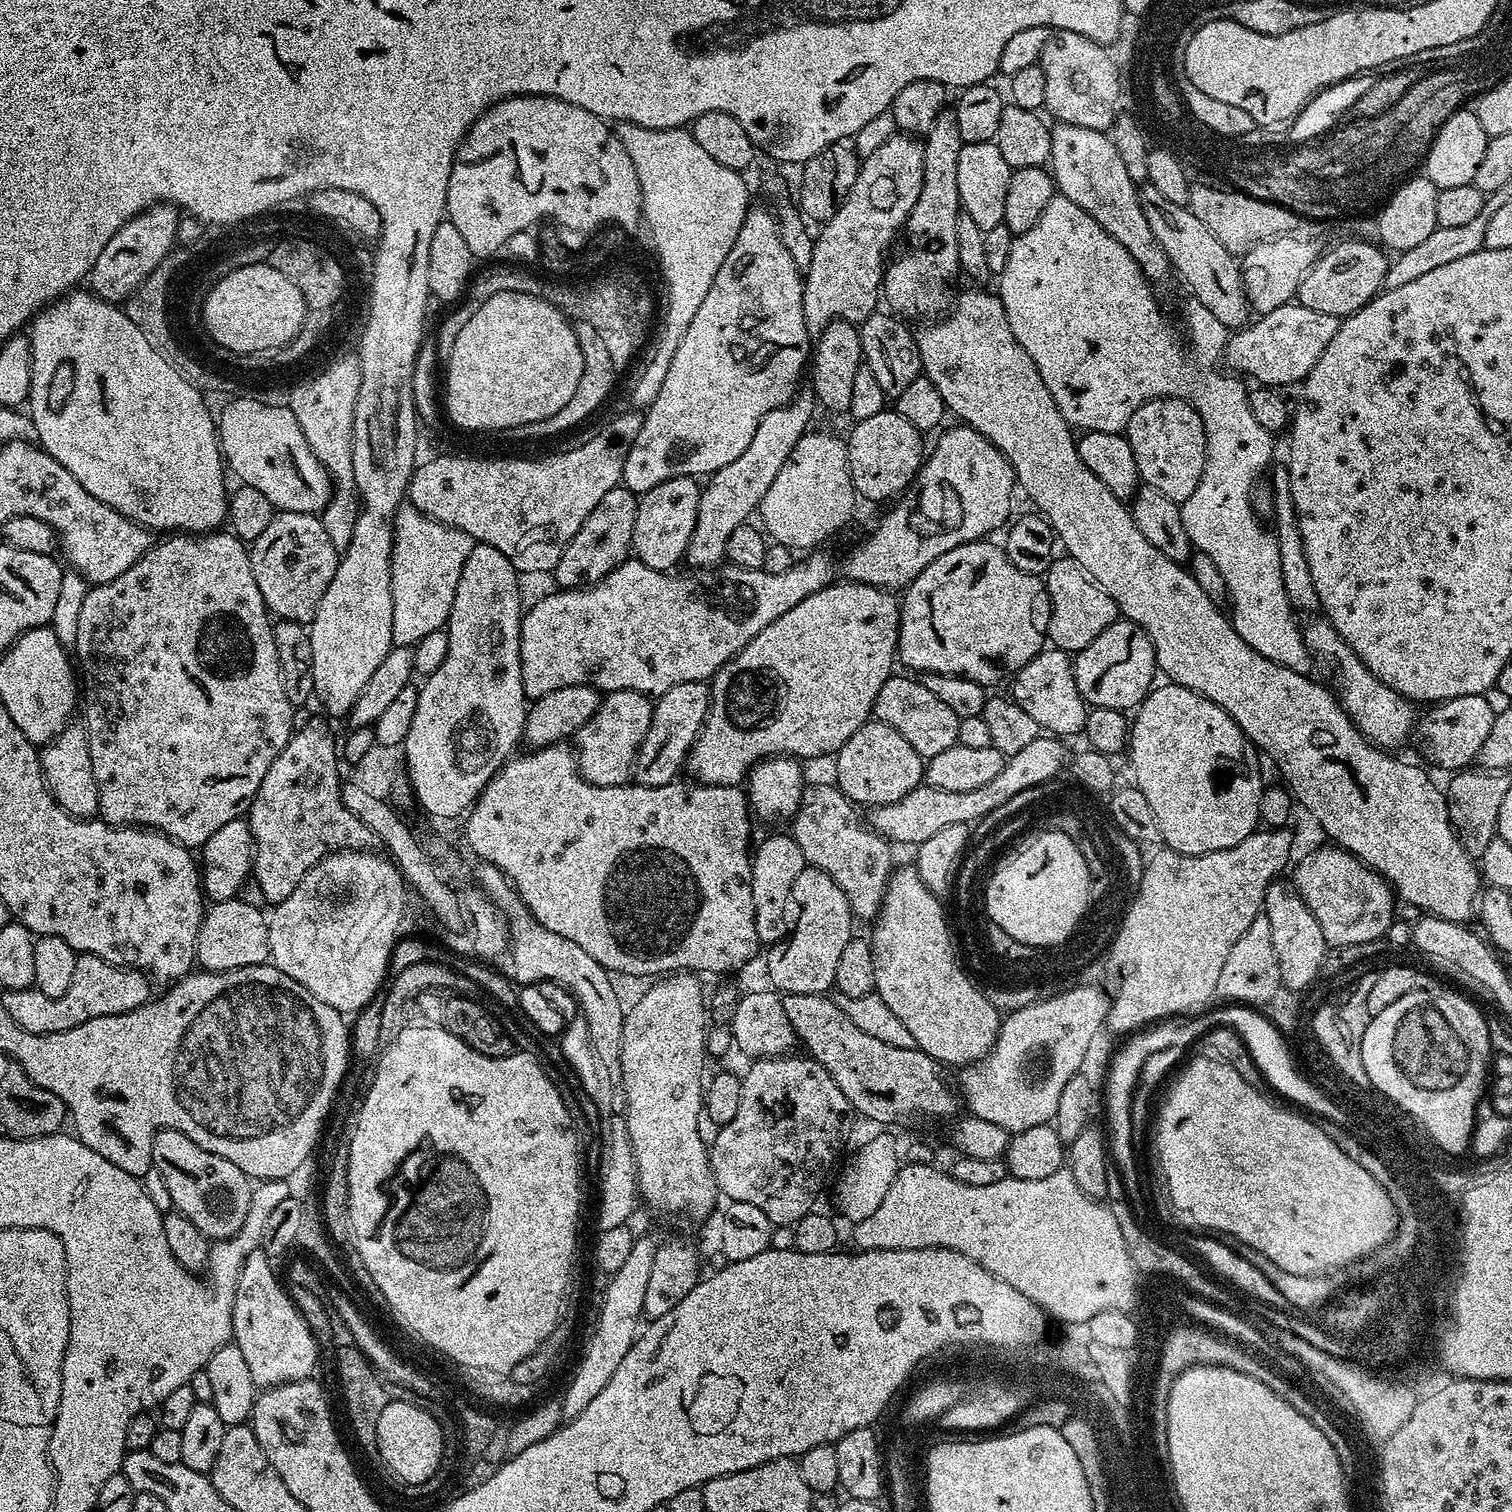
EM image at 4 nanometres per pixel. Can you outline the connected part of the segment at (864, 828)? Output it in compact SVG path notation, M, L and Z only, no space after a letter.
M835 783L805 787L796 815L790 820L790 835L794 842L798 842L805 865L820 868L830 874L830 878L834 878L838 890L846 894L846 902L852 908L853 917L857 921L872 922L880 913L884 891L894 871L894 848L866 823L863 815L859 816L856 812L859 812L857 805L842 795Z

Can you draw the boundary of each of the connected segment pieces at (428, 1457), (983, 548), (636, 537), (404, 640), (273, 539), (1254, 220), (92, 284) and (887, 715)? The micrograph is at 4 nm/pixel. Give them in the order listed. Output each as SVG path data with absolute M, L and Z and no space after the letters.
M389 1399L379 1415L377 1426L377 1450L379 1459L401 1480L404 1486L425 1483L444 1464L446 1443L438 1422L419 1403Z
M991 539L972 540L968 544L958 546L954 550L946 550L946 554L942 554L942 558L934 558L934 562L930 562L930 566L926 566L926 570L922 570L922 574L918 574L918 578L914 578L911 584L902 592L902 603L900 606L900 643L898 645L898 660L902 665L905 664L913 673L921 674L923 672L941 672L945 676L956 675L965 676L966 679L972 679L974 682L983 686L996 684L1003 678L1004 672L996 664L1001 664L1004 668L1009 668L1009 673L1015 674L1019 668L1026 666L1026 662L1030 662L1030 658L1034 658L1042 650L1040 644L1040 636L1042 640L1042 628L1036 625L1036 599L1042 596L1042 580L1041 577L1030 574L1026 570L1018 570L1018 566L1014 566L1014 562L1010 562L1010 558L1004 552L1003 547L999 543L991 544Z
M690 476L668 479L643 493L637 501L632 535L633 555L659 572L673 571L674 564L685 557L689 540L693 536L694 522L697 521L698 502L700 501L699 483Z
M411 506L397 509L392 526L390 570L393 645L414 646L426 638L426 634L447 625L458 578L462 578L462 566L466 566L466 558L470 558L473 543L470 534L438 522L425 512Z
M277 511L272 517L270 526L266 526L266 530L262 530L262 534L258 534L256 540L251 541L248 557L250 558L250 566L254 570L254 582L258 582L258 590L262 590L262 598L267 606L269 613L276 620L289 620L290 622L298 622L305 626L311 625L315 618L315 612L318 610L319 602L322 596L326 593L326 588L330 586L331 579L334 578L336 565L338 561L338 548L336 550L337 541L330 534L326 534L326 526L323 519L319 515L310 512L281 512Z
M1215 183L1192 184L1190 198L1186 205L1196 215L1198 222L1226 246L1226 250L1233 254L1249 252L1255 244L1261 244L1263 240L1272 240L1275 236L1287 236L1297 231L1296 227L1302 224L1301 217L1277 204L1271 204L1268 200L1258 200L1254 197L1243 197L1220 193Z
M166 203L153 204L144 212L130 218L106 242L106 250L98 254L98 262L94 262L91 272L86 277L87 287L100 300L109 302L124 302L135 292L136 288L159 264L169 259L171 248L177 247L176 235L181 219L181 213L173 205Z
M893 674L884 683L882 690L878 690L875 719L898 730L898 734L902 734L902 738L906 738L906 742L910 742L910 746L914 746L920 756L927 758L942 754L942 750L950 750L950 746L957 743L960 718L937 695L920 684L919 679L908 676Z

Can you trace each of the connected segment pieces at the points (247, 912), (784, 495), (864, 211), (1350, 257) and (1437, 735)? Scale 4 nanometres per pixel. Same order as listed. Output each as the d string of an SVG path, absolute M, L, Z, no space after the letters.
M244 898L217 900L205 911L202 926L198 930L196 964L210 972L229 972L242 966L254 966L269 959L268 922L265 913L260 913Z
M809 431L792 451L792 459L782 466L766 490L758 509L765 533L775 543L801 552L819 547L848 522L858 502L849 470L845 441L824 432Z
M912 134L892 135L882 146L860 160L860 169L854 178L854 186L850 186L850 194L846 194L836 213L823 221L821 228L824 229L815 233L814 258L810 258L808 271L803 273L802 314L806 318L809 337L819 336L835 320L845 320L859 326L866 318L870 318L872 312L877 311L882 300L886 267L884 251L891 246L896 231L899 228L901 231L907 225L908 216L914 210L914 202L918 202L918 194L922 194L923 166L924 145Z
M1340 240L1332 249L1321 251L1314 266L1302 278L1298 302L1310 310L1322 310L1322 314L1330 314L1343 318L1354 314L1362 306L1366 306L1375 296L1379 296L1384 288L1386 270L1390 263L1385 249L1379 243L1371 244L1368 240Z
M1487 695L1463 696L1437 703L1424 717L1419 717L1414 732L1420 735L1420 748L1424 756L1432 764L1440 768L1452 768L1451 770L1464 770L1468 764L1477 759L1482 750L1482 742L1490 735L1490 726L1494 726L1494 718L1497 709L1492 708Z

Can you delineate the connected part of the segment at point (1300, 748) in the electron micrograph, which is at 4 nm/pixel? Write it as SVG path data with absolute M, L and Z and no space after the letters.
M961 291L954 307L947 315L937 319L935 322L925 324L928 325L921 332L917 331L915 333L918 354L920 355L920 367L923 375L928 376L930 382L934 382L934 386L938 386L938 394L942 394L942 402L945 409L951 415L953 412L957 416L955 418L957 421L963 422L969 428L982 433L1010 462L1010 466L1016 475L1019 491L1021 493L1024 491L1032 499L1031 507L1052 523L1052 530L1056 533L1057 541L1064 548L1063 551L1071 556L1073 560L1077 560L1087 570L1088 575L1101 588L1107 590L1110 598L1114 598L1119 615L1123 619L1132 620L1142 630L1146 630L1146 634L1152 639L1152 645L1156 651L1157 669L1163 675L1165 672L1168 675L1165 677L1171 683L1180 684L1184 688L1194 690L1198 694L1202 694L1210 702L1222 706L1222 710L1226 710L1230 714L1230 718L1234 718L1234 722L1238 722L1238 726L1244 731L1246 738L1251 740L1265 757L1268 755L1276 763L1277 770L1284 775L1285 781L1283 780L1283 783L1288 791L1292 793L1295 803L1299 807L1301 804L1320 823L1321 830L1332 839L1329 841L1333 845L1345 848L1351 856L1357 856L1364 865L1368 868L1373 868L1379 876L1384 877L1392 885L1393 893L1403 903L1405 900L1406 903L1413 904L1416 908L1424 908L1420 910L1430 916L1446 918L1447 920L1459 920L1461 922L1471 921L1471 916L1473 919L1474 913L1478 908L1477 900L1482 891L1482 876L1478 871L1477 861L1468 855L1468 851L1464 849L1462 842L1456 837L1456 832L1452 829L1450 814L1448 813L1448 802L1441 785L1439 788L1418 765L1407 764L1404 760L1395 760L1392 757L1395 755L1391 751L1368 743L1365 736L1352 725L1352 720L1348 717L1347 712L1344 711L1344 705L1340 703L1339 699L1333 693L1331 696L1322 685L1315 684L1311 680L1313 678L1311 675L1295 672L1278 662L1270 662L1270 658L1262 658L1262 654L1258 654L1258 650L1246 646L1246 642L1242 642L1242 638L1236 633L1236 628L1231 619L1225 613L1224 616L1220 613L1222 611L1221 605L1215 604L1210 598L1206 598L1202 586L1198 586L1198 582L1194 582L1191 571L1187 567L1174 563L1170 558L1166 558L1166 554L1161 554L1157 548L1150 546L1150 542L1146 542L1146 538L1139 532L1138 526L1134 522L1129 505L1125 501L1119 500L1114 494L1110 494L1110 490L1106 490L1106 486L1102 486L1102 482L1098 479L1098 474L1093 474L1091 470L1086 470L1086 462L1082 462L1082 458L1078 458L1078 450L1076 449L1077 437L1074 435L1070 425L1062 418L1054 398L1050 398L1050 390L1046 390L1046 382L1042 382L1042 374L1038 374L1038 366L1034 366L1030 354L1026 354L1026 350L1022 350L1018 338L1014 338L1014 330L1010 330L1010 322L1006 318L1006 310L1002 306L999 295L995 291Z

